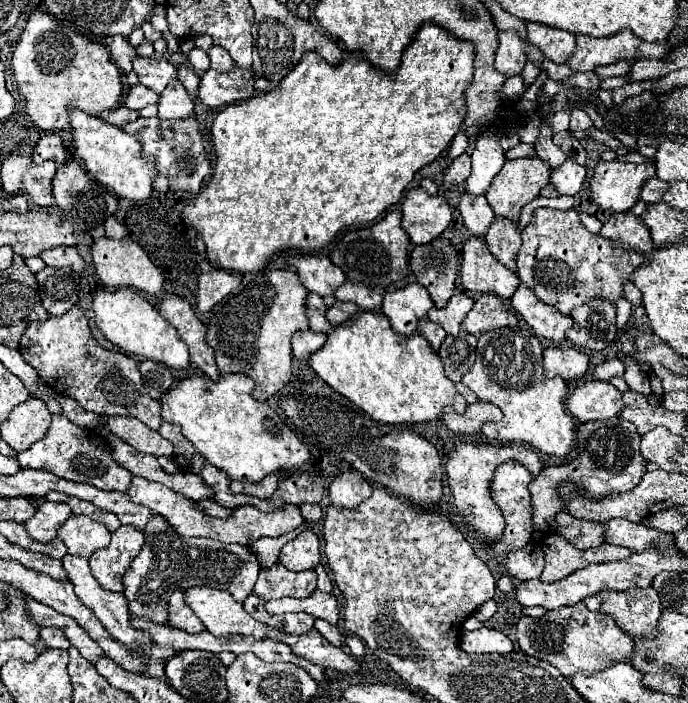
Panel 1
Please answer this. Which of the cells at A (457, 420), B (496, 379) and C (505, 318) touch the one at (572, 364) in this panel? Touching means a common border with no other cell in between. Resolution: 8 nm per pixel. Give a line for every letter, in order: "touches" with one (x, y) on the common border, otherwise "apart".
A: apart
B: touches (545, 374)
C: apart

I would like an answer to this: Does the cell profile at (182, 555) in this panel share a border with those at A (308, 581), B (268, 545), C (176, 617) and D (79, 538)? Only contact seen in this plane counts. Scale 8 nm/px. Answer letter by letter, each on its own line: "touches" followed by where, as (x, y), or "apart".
A: touches (256, 580)
B: touches (257, 560)
C: touches (168, 601)
D: apart

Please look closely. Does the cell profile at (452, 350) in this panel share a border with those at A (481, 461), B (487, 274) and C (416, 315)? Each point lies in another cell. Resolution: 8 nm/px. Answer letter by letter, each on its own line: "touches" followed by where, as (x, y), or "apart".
A: apart
B: apart
C: apart

